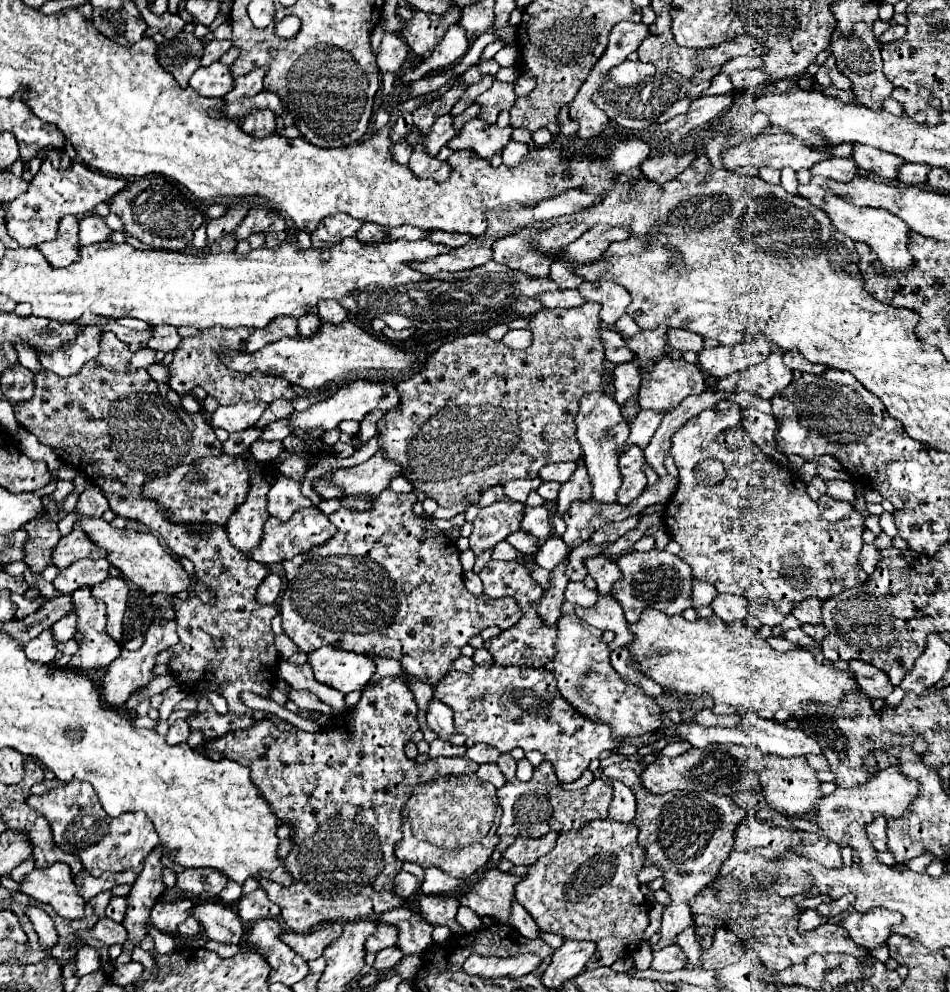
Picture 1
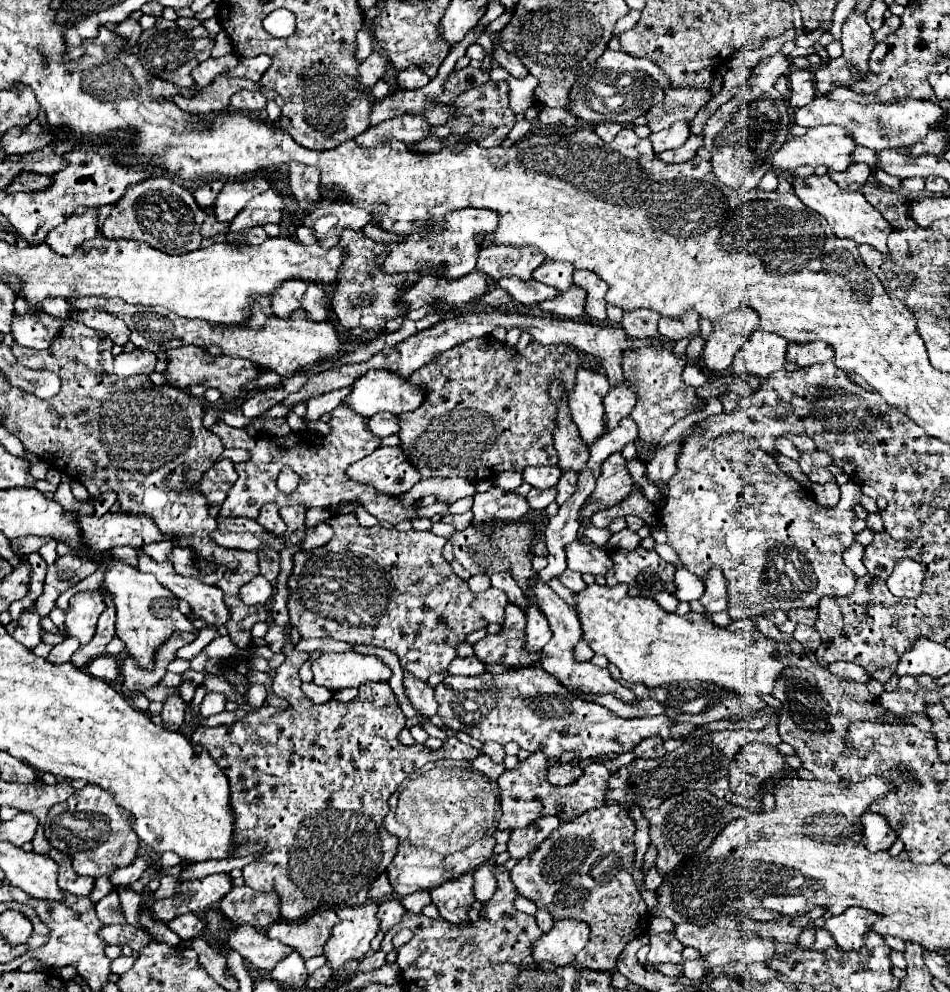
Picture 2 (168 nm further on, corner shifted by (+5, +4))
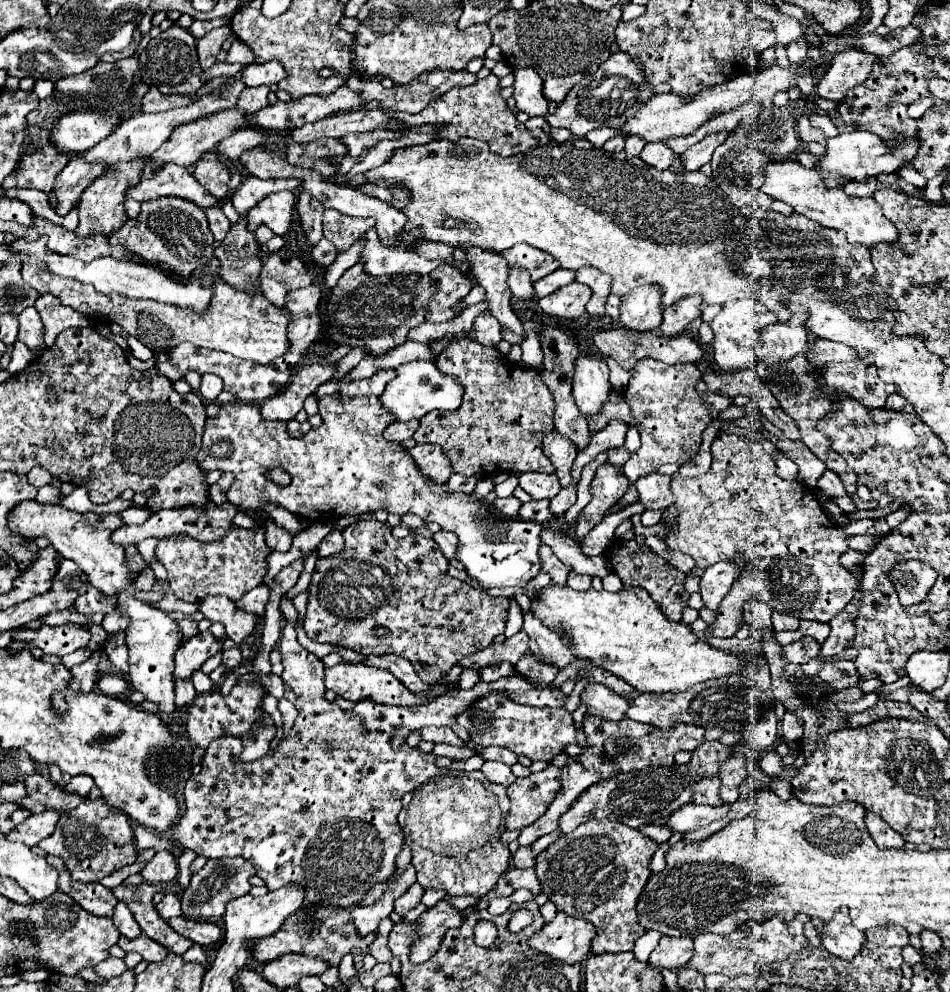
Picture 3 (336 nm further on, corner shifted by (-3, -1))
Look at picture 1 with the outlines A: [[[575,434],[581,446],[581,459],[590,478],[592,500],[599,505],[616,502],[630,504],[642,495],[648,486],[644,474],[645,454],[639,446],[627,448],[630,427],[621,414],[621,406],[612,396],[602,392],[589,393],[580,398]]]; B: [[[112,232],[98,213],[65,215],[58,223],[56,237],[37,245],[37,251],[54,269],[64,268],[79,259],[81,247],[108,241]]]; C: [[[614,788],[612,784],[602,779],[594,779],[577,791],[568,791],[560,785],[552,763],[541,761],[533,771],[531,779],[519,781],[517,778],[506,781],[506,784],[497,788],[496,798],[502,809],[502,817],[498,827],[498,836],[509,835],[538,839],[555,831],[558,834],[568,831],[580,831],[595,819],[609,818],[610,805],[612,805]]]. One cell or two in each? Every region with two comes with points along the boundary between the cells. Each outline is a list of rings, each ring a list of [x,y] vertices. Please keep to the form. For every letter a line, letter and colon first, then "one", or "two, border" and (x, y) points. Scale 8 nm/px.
A: two, border (627, 448), (618, 457), (617, 466), (621, 475), (621, 485), (617, 489), (617, 501)
B: two, border (79, 216), (78, 242), (81, 246)
C: one

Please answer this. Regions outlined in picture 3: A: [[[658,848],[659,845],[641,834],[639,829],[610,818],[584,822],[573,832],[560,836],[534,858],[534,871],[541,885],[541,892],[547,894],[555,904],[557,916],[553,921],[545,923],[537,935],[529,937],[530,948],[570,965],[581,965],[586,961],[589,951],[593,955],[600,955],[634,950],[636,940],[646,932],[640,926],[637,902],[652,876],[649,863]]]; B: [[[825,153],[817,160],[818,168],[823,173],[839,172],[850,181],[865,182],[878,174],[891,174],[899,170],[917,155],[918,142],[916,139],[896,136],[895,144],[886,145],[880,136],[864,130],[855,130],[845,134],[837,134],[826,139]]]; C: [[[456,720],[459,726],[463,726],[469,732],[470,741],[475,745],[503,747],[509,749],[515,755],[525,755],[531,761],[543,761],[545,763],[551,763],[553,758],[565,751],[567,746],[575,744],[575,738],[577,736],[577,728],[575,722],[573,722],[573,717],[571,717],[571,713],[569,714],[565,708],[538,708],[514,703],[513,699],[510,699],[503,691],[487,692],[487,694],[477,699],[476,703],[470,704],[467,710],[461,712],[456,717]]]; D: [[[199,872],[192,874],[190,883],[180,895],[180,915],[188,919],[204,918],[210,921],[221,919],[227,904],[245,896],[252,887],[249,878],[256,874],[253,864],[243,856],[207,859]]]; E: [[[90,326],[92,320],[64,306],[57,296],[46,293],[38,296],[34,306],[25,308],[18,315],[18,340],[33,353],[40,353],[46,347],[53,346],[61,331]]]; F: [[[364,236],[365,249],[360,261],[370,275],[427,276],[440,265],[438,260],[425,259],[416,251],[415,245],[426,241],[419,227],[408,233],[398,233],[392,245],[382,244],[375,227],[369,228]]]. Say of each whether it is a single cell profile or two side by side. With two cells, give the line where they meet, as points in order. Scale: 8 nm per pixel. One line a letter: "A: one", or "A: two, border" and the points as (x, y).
A: two, border (557, 911), (585, 919), (592, 925), (595, 934), (590, 941), (590, 950)
B: one
C: one
D: one
E: two, border (34, 306), (42, 321), (43, 339), (46, 346)
F: one

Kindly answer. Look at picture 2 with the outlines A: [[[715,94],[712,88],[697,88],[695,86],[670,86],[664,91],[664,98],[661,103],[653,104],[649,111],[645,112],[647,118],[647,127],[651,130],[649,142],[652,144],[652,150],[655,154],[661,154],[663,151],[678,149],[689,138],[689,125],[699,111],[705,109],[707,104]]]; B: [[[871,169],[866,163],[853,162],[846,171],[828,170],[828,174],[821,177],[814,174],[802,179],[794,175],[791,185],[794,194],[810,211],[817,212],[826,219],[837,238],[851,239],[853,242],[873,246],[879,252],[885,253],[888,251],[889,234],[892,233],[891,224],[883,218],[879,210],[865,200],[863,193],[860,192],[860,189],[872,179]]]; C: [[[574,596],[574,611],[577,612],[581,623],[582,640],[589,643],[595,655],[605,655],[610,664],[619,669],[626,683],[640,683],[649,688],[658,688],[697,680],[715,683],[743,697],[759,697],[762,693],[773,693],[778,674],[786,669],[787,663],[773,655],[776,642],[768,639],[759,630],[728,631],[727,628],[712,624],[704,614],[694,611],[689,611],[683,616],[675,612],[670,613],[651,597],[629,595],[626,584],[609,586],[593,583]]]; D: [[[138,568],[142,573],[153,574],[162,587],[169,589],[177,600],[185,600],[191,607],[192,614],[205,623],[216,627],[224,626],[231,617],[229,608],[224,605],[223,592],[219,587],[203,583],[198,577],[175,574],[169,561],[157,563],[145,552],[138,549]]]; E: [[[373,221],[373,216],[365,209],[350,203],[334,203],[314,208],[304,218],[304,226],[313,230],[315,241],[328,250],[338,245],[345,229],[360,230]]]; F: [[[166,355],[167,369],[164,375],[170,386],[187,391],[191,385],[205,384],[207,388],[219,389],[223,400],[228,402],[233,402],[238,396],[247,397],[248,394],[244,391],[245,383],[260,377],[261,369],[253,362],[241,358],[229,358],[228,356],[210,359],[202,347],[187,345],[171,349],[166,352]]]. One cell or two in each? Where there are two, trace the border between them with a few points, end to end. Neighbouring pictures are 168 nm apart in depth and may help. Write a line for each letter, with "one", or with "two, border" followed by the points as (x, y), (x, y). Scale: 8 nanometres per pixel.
A: two, border (687, 123), (676, 121), (657, 132), (651, 132)
B: two, border (828, 173), (841, 188), (859, 192)
C: one
D: one
E: one
F: one

